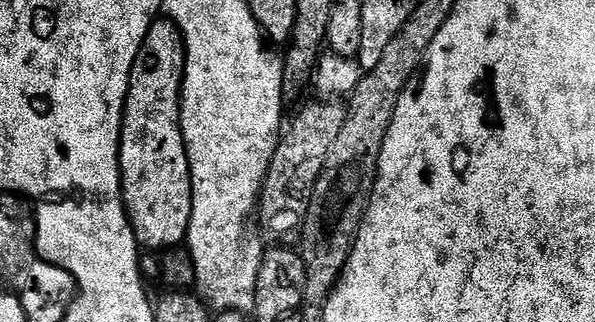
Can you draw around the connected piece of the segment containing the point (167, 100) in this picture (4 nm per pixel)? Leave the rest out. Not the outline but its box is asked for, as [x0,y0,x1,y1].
[120,19,192,251]

